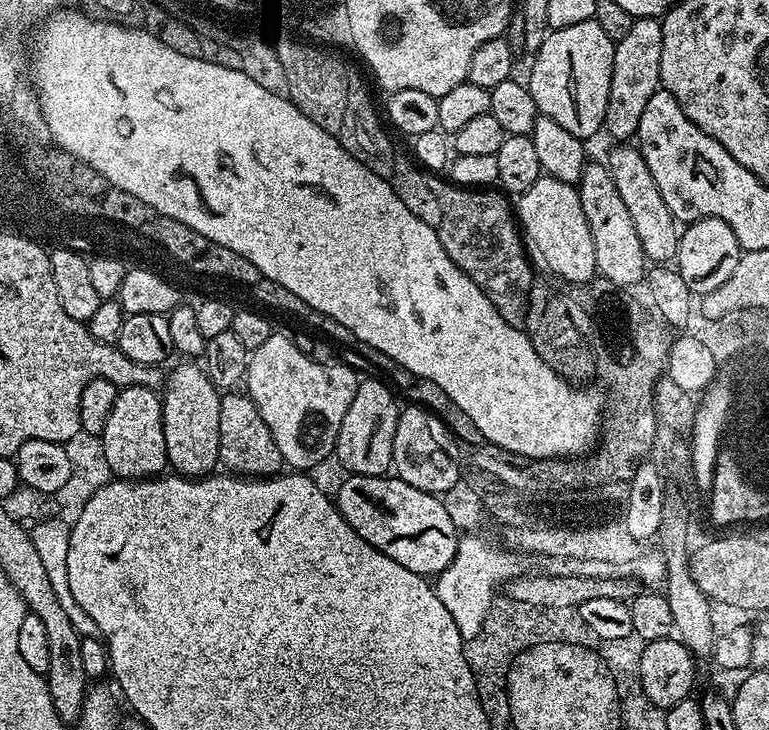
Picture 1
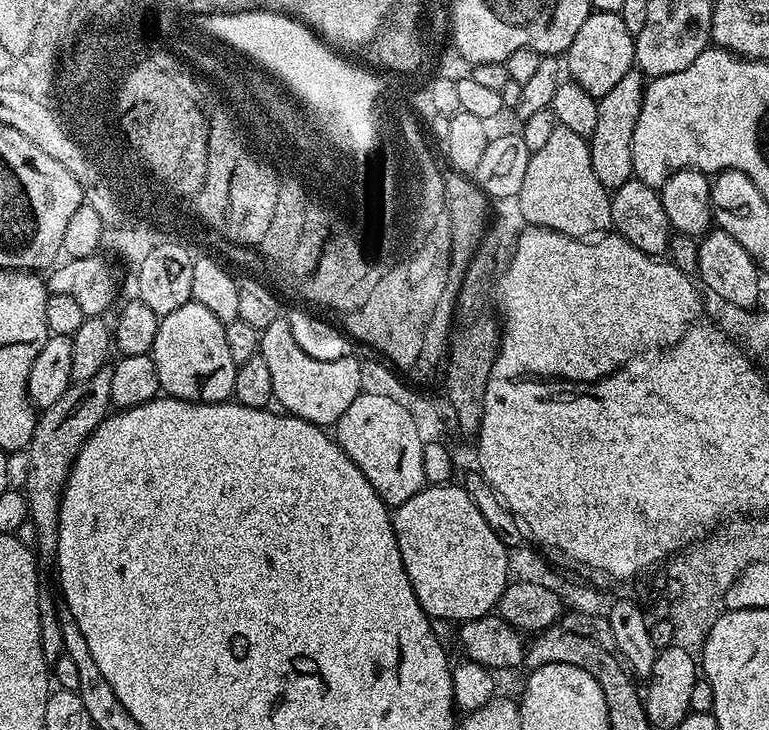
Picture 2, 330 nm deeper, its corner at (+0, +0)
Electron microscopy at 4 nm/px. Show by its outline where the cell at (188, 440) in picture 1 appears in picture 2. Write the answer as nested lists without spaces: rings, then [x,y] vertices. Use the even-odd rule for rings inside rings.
[[[194,299],[186,306],[178,306],[174,314],[160,317],[150,355],[154,370],[158,370],[163,395],[195,404],[223,404],[232,396],[238,366],[226,347],[224,326],[221,320],[210,314],[210,310],[206,310],[206,306]]]

